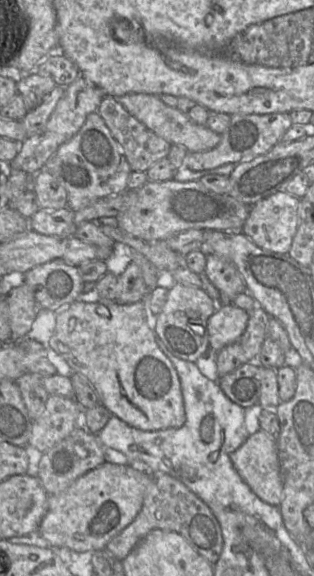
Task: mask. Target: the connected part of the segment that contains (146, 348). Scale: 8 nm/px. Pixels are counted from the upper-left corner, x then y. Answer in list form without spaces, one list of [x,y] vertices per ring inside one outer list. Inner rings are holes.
[[[76,300],[57,312],[56,325],[49,344],[75,373],[81,374],[90,382],[100,404],[112,415],[144,431],[178,428],[185,422],[180,380],[172,362],[158,347],[155,336],[156,332],[148,325],[147,307],[142,302],[120,304],[113,300]]]

